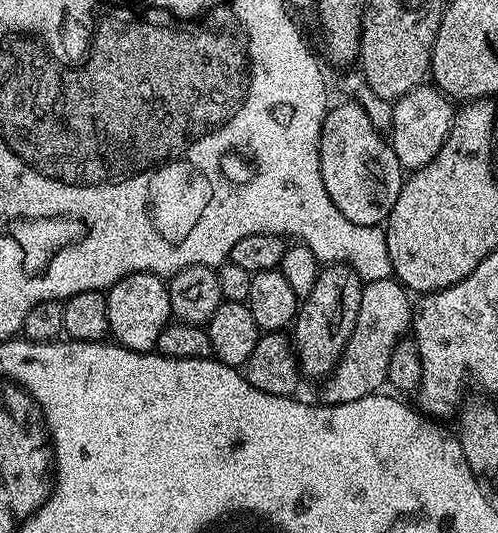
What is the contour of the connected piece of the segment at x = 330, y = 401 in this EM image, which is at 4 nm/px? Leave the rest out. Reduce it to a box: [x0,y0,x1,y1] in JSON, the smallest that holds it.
[320,276,415,405]

